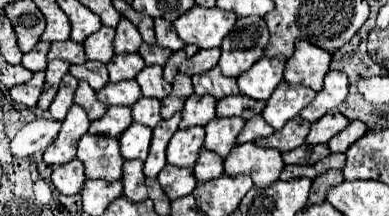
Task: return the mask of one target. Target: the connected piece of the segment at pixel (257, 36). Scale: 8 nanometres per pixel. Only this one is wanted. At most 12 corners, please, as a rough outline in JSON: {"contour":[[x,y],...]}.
{"contour":[[260,16],[238,18],[224,38],[218,68],[240,76],[270,40]]}

